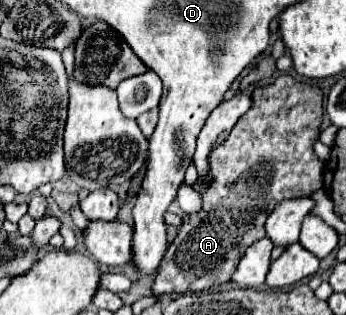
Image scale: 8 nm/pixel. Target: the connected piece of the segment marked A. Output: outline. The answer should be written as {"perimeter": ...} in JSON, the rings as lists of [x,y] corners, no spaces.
{"perimeter":[[[282,74],[274,84],[256,88],[252,92],[250,110],[236,122],[226,142],[210,152],[210,170],[206,174],[206,188],[200,192],[202,210],[196,214],[184,214],[176,238],[168,246],[162,268],[156,274],[152,290],[156,294],[202,294],[210,288],[232,282],[232,272],[244,254],[244,250],[266,236],[266,214],[284,198],[310,196],[324,188],[324,164],[314,154],[314,142],[320,136],[322,124],[322,90]]]}

